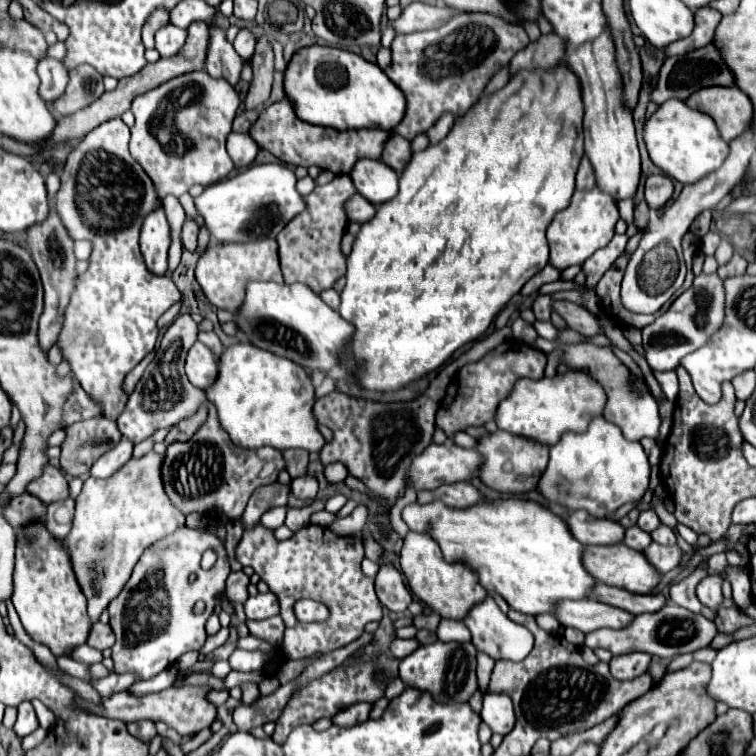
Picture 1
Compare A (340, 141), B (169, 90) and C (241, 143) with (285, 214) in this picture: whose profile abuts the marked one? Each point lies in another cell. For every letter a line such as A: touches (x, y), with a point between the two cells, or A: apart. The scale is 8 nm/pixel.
A: touches (285, 163)
B: touches (220, 180)
C: touches (245, 167)

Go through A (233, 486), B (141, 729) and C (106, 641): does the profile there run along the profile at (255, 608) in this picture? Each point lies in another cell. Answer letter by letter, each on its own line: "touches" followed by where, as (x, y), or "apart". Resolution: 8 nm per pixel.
A: apart
B: apart
C: apart

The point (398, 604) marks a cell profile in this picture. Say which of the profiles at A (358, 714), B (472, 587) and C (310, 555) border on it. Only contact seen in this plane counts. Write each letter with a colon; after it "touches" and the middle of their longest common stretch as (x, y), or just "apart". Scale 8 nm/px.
A: apart
B: touches (406, 585)
C: touches (377, 595)

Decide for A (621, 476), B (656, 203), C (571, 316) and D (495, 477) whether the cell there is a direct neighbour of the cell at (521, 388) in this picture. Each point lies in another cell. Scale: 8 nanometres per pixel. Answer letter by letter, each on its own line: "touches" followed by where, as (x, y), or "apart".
A: touches (576, 432)
B: apart
C: apart
D: touches (525, 437)

